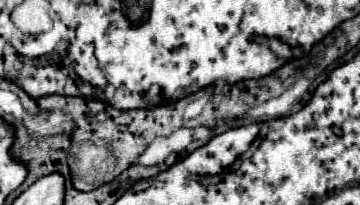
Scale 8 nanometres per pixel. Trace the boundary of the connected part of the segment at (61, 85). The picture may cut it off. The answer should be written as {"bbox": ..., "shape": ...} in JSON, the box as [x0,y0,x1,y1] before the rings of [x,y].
{"bbox":[18,65,80,99],"shape":[[[48,65],[36,71],[36,75],[28,81],[18,81],[18,85],[32,97],[40,99],[46,95],[64,95],[64,97],[80,97],[78,81],[68,75],[64,67]]]}

